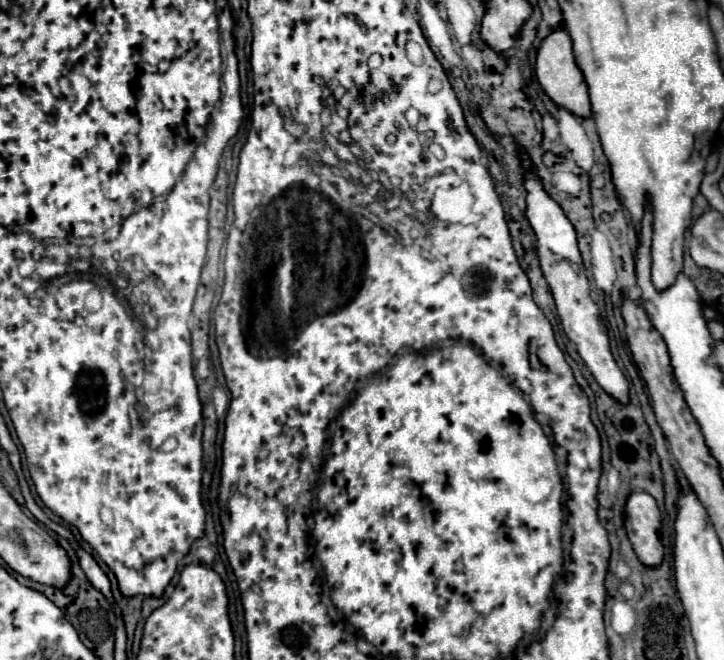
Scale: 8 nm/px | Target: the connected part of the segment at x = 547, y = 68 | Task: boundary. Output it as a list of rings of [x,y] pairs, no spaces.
[[[566,30],[554,32],[552,36],[542,40],[542,46],[538,50],[536,58],[536,78],[542,86],[542,90],[548,94],[548,98],[558,106],[574,116],[580,118],[590,118],[590,100],[588,100],[588,86],[584,84],[584,76],[580,76],[580,68],[576,68],[574,56],[572,56],[572,40],[566,34]]]

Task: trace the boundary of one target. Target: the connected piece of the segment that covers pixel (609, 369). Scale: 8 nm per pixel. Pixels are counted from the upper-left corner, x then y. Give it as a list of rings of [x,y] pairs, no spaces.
[[[528,172],[524,186],[528,190],[526,216],[528,216],[528,222],[532,224],[532,228],[536,232],[536,238],[538,238],[540,266],[542,266],[546,282],[550,284],[562,328],[564,328],[566,336],[570,338],[570,342],[576,344],[580,358],[584,360],[584,364],[588,366],[588,370],[592,372],[596,382],[604,388],[604,392],[626,406],[626,404],[630,404],[628,380],[624,378],[622,370],[618,368],[618,364],[612,356],[610,338],[608,338],[606,326],[602,324],[600,310],[590,298],[588,278],[586,278],[584,266],[582,266],[582,256],[580,256],[580,250],[578,250],[578,244],[576,244],[576,232],[572,228],[572,222],[566,218],[562,208],[548,196],[548,192],[544,192],[538,176]]]

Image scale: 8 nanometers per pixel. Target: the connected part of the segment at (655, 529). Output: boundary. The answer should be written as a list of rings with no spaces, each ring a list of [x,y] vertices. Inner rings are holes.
[[[634,492],[626,502],[624,526],[638,560],[648,568],[658,568],[664,558],[664,546],[658,536],[662,516],[656,500],[646,492]]]

